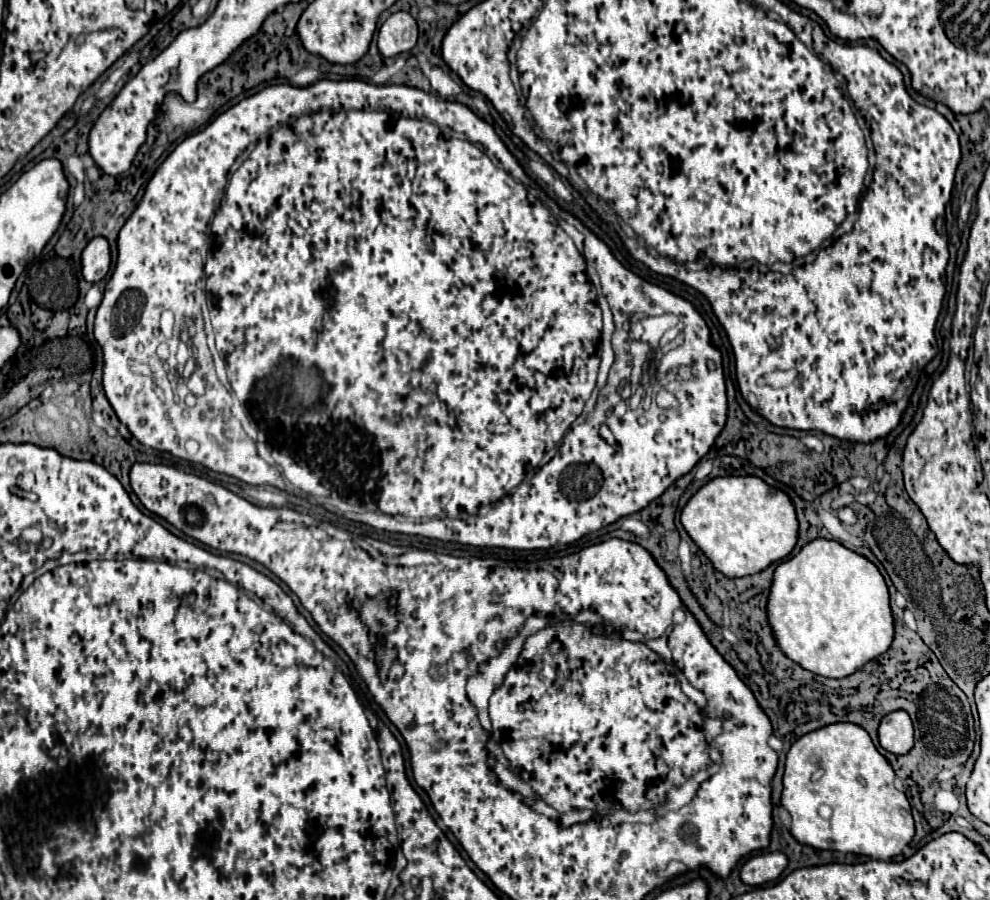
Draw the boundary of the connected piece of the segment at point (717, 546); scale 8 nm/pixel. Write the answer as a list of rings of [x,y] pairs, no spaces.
[[[729,475],[711,479],[687,501],[687,505],[681,511],[681,523],[687,529],[689,537],[711,559],[715,569],[719,569],[727,577],[745,577],[767,569],[771,563],[787,557],[793,551],[799,537],[799,521],[791,497],[785,491],[775,489],[753,475],[747,477]]]

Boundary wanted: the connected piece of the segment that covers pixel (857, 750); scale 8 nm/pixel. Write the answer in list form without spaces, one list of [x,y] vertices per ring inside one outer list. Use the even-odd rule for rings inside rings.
[[[831,723],[797,739],[785,761],[781,803],[791,813],[791,833],[799,843],[817,849],[831,849],[873,859],[889,859],[899,855],[915,837],[911,805],[903,791],[895,785],[891,763],[877,751],[869,733],[855,723]]]

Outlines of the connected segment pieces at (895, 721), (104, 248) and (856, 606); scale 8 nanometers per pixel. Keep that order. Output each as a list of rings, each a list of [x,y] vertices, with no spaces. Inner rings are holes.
[[[897,709],[887,713],[879,725],[879,743],[883,749],[905,755],[913,747],[913,723],[907,711]]]
[[[95,237],[89,241],[89,245],[83,249],[81,255],[81,273],[85,281],[89,283],[99,283],[105,279],[111,267],[111,249],[109,241],[105,237]]]
[[[815,539],[807,543],[797,555],[775,569],[767,613],[771,613],[771,629],[775,629],[775,639],[783,653],[811,673],[833,679],[847,677],[861,669],[867,661],[885,653],[895,633],[889,591],[883,575],[867,557],[833,539]]]

